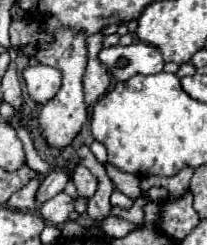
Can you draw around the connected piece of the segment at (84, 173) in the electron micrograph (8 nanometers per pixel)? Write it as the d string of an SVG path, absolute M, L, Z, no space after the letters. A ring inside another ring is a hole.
M78 164L76 170L74 170L74 184L78 188L78 194L84 196L84 198L92 198L94 192L96 192L96 186L98 186L92 172L82 164Z

